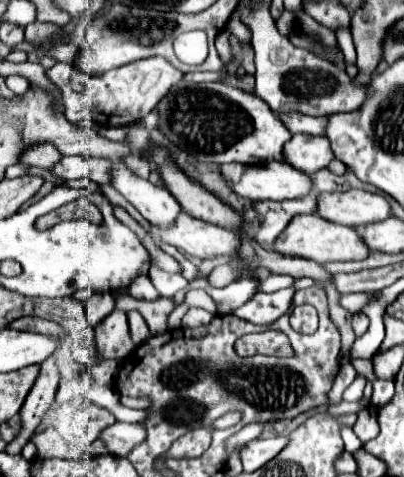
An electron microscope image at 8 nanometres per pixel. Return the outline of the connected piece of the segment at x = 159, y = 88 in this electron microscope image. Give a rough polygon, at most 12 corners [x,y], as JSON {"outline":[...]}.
{"outline":[[163,57],[101,75],[57,62],[67,121],[123,127],[183,75]]}

